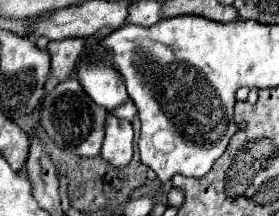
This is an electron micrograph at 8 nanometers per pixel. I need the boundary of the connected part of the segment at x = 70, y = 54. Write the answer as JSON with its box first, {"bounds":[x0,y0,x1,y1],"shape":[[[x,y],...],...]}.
{"bounds":[45,38,85,96],"shape":[[[65,38],[65,40],[55,40],[49,42],[47,52],[51,56],[51,72],[47,78],[47,88],[45,96],[63,80],[67,80],[73,72],[73,66],[77,64],[81,52],[83,52],[85,40],[83,38]]]}

